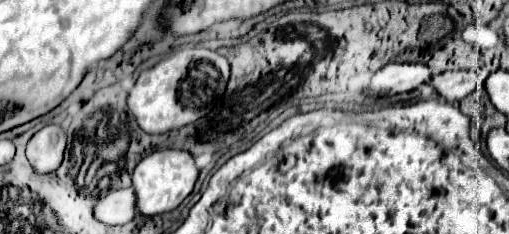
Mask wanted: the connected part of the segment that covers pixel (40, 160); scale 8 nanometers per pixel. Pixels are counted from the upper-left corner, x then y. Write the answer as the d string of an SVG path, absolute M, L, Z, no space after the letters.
M49 124L33 134L27 144L27 160L31 162L33 170L39 174L55 172L63 160L65 142L65 134L57 124Z

